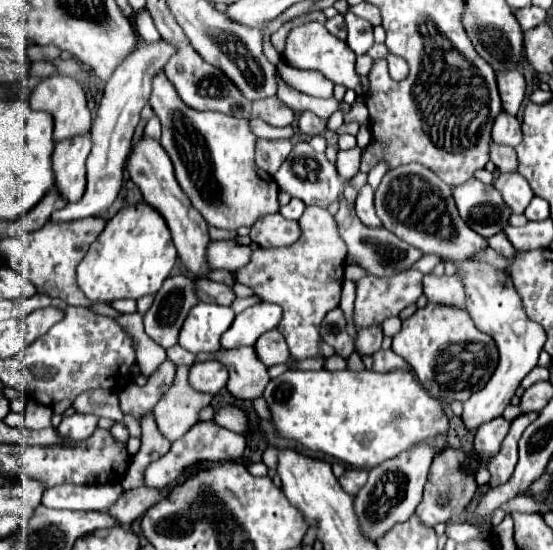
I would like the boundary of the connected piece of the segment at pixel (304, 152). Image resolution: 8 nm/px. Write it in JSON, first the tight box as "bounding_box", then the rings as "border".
{"bounding_box":[274,143,344,207],"border":[[[308,143],[294,145],[288,159],[274,173],[274,181],[278,183],[280,191],[286,191],[292,197],[302,199],[306,205],[320,205],[320,207],[326,207],[332,201],[336,201],[344,189],[336,167],[326,159],[324,153],[316,153]]]}

